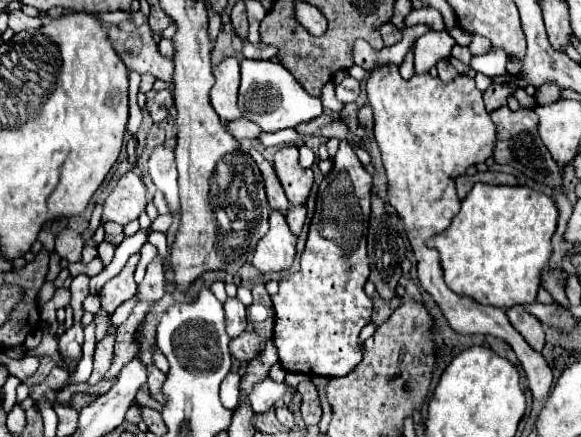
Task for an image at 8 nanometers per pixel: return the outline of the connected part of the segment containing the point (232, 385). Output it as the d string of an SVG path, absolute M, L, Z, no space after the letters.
M227 374L221 382L221 404L229 410L233 410L237 406L239 400L239 374Z

